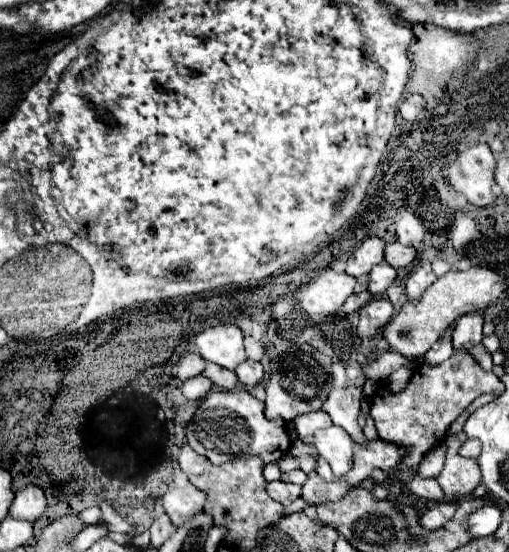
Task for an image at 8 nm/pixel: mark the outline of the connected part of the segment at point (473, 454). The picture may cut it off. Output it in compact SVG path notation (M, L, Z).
M468 439L459 449L459 455L466 458L477 458L481 452L481 443L477 439Z

